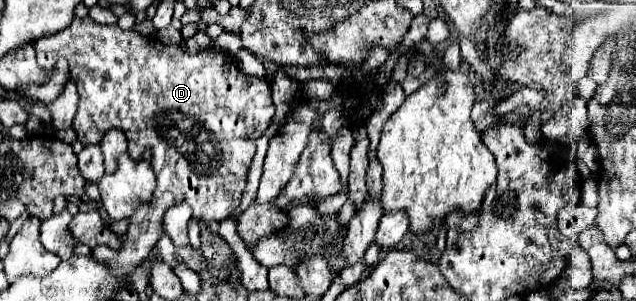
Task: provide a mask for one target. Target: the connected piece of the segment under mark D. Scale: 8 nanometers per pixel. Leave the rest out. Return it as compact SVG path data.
M75 17L69 27L59 33L39 37L35 43L37 63L41 69L51 71L59 57L69 61L71 79L77 85L79 105L73 119L73 131L83 145L101 143L109 129L119 129L125 133L129 143L129 155L133 161L147 161L157 177L157 189L153 199L137 209L131 217L131 227L127 231L127 241L119 251L105 249L97 245L91 257L113 269L115 275L129 275L153 249L157 239L163 235L161 221L169 207L177 203L189 203L193 209L193 219L197 221L223 221L241 203L241 193L245 189L247 171L255 155L255 141L271 125L275 107L271 101L269 81L247 77L239 71L235 59L217 51L213 47L203 49L195 55L183 51L181 45L163 45L159 39L141 37L135 31L123 31L117 25L99 25L93 19Z

